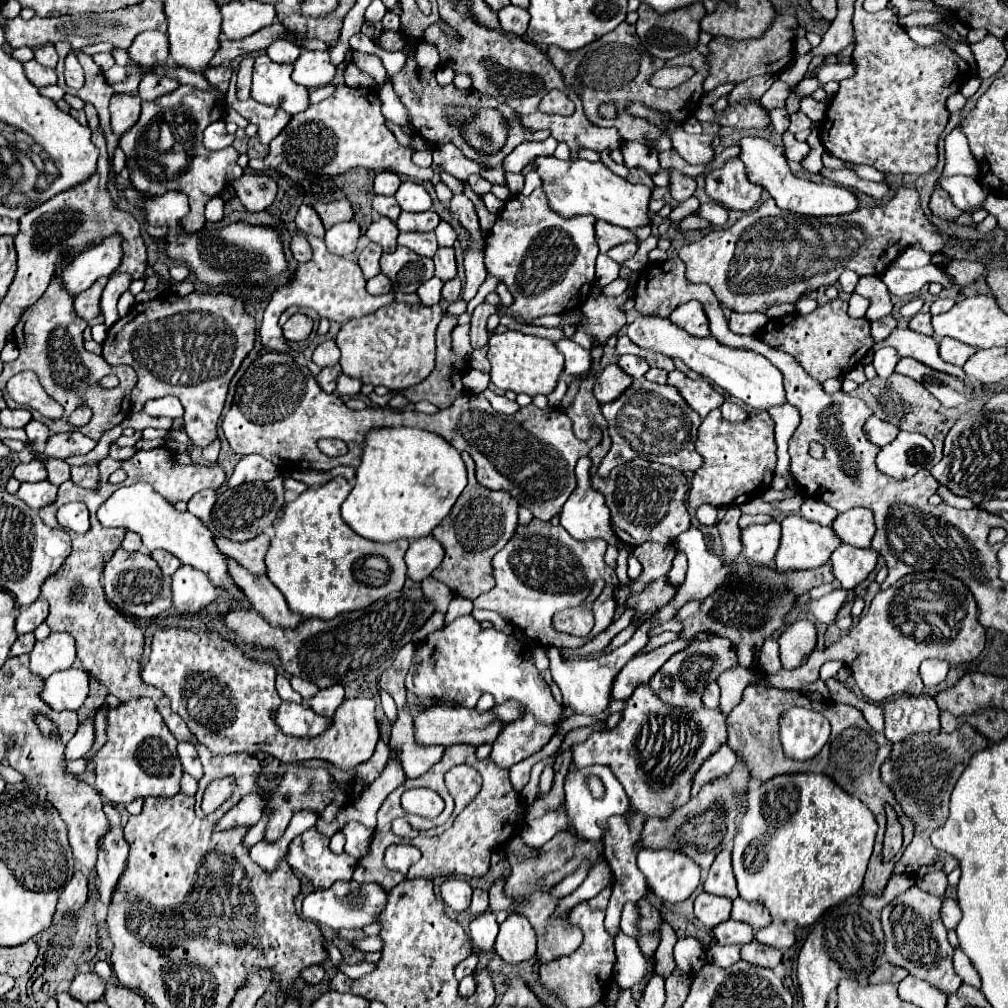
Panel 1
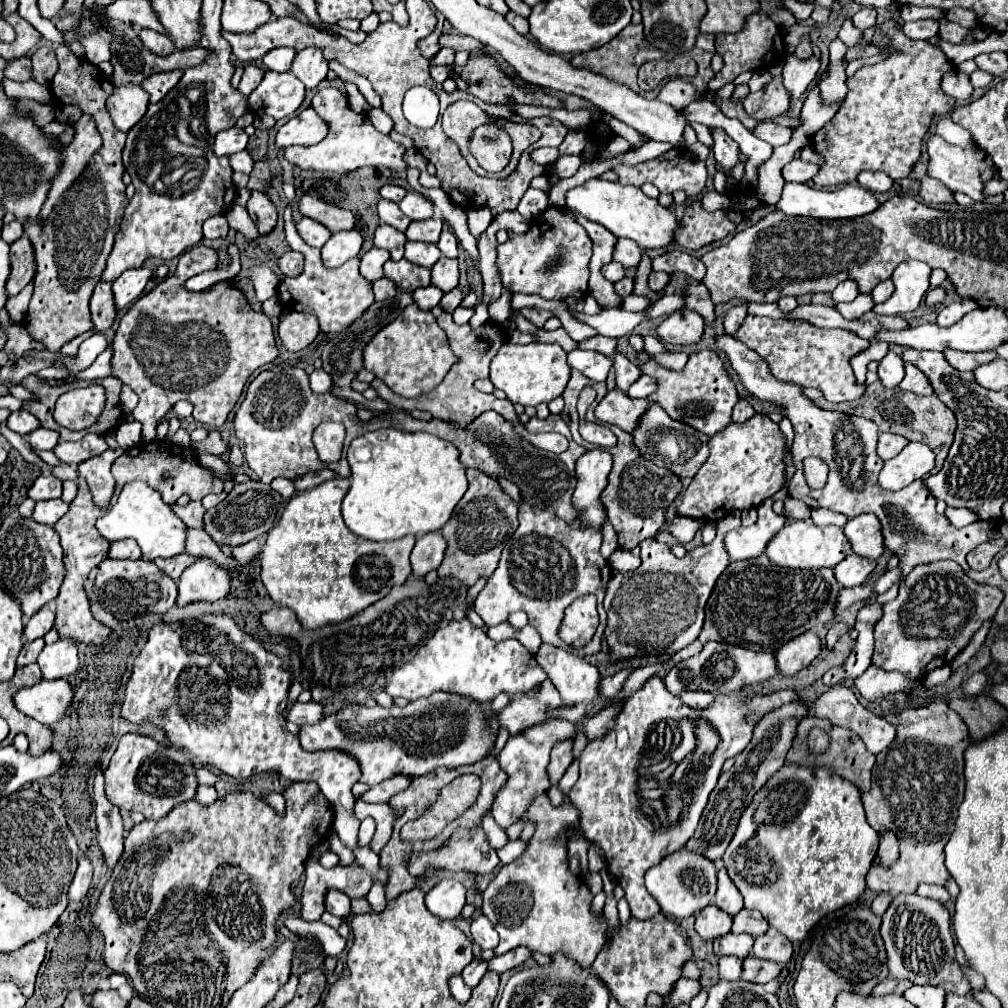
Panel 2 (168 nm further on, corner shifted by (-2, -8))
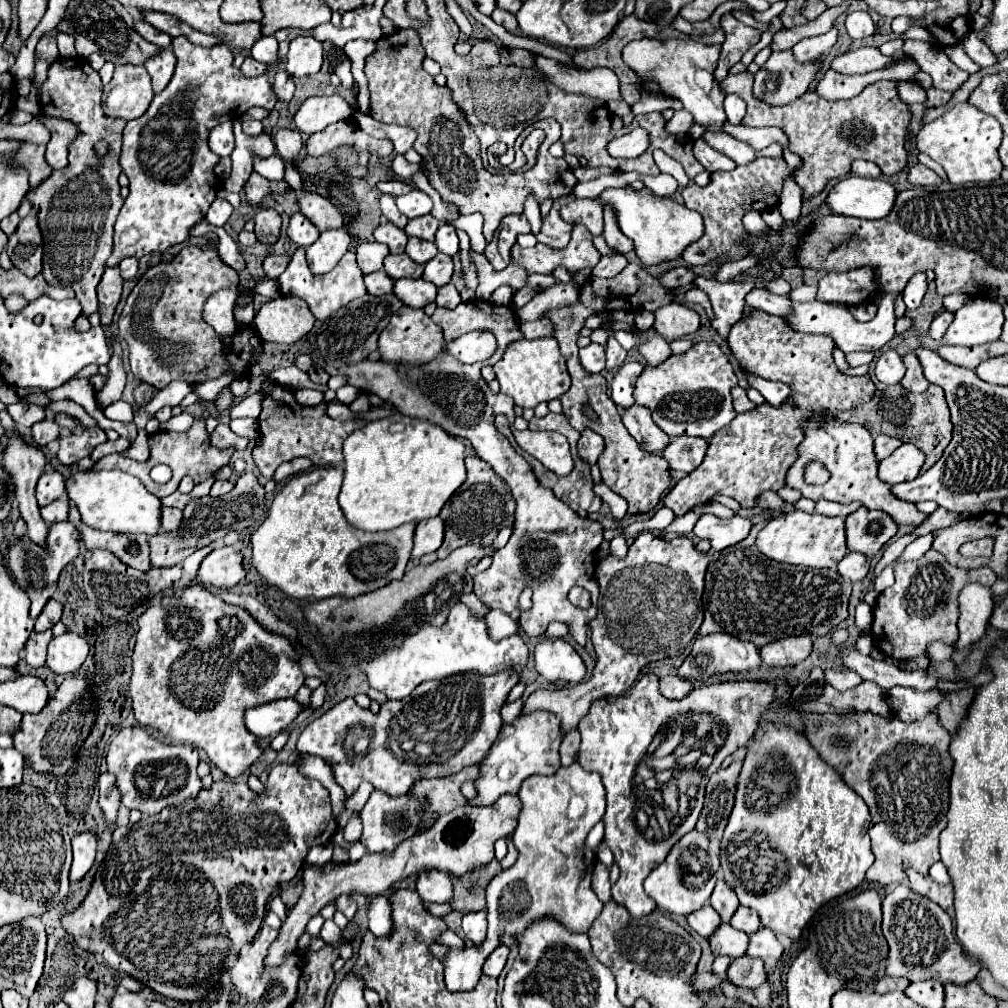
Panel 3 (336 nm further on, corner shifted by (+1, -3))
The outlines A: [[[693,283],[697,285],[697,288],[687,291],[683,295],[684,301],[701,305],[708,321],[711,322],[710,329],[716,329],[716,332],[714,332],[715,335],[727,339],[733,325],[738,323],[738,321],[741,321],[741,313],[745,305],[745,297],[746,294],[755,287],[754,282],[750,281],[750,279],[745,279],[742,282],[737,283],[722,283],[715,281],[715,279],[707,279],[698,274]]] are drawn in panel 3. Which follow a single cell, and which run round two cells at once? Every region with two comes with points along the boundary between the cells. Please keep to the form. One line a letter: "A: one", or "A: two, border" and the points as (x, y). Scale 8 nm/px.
A: two, border (697, 288), (699, 287), (707, 295), (714, 315), (711, 322)

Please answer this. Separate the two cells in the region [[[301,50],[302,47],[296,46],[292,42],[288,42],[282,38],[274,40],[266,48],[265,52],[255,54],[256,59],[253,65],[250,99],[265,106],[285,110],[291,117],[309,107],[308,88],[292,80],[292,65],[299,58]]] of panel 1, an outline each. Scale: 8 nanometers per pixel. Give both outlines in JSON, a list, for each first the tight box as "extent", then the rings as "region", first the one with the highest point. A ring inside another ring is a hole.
[{"extent":[266,39,302,65],"region":[[[278,39],[266,48],[266,53],[273,62],[287,63],[293,65],[293,62],[299,58],[302,47],[296,46],[287,40]]]},{"extent":[250,52,309,114],"region":[[[266,52],[255,54],[250,99],[294,114],[309,107],[308,88],[292,80],[293,66],[273,62]]]}]

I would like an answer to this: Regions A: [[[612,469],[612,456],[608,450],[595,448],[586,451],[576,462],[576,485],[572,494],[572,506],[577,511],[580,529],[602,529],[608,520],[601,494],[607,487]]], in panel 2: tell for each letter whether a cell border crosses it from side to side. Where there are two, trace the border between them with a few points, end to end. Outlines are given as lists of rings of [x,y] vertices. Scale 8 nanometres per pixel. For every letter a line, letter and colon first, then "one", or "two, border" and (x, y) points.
A: one

